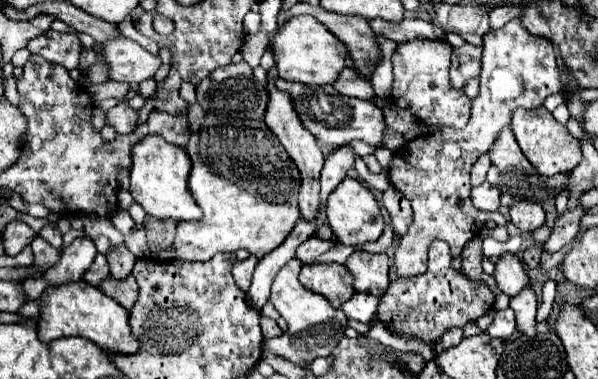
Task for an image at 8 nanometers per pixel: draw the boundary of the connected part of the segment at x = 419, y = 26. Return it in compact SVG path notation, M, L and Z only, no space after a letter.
M412 18L412 20L402 20L398 24L386 24L386 20L372 20L372 30L376 34L382 34L390 40L396 42L408 42L412 38L428 38L428 40L446 40L446 32L426 20Z

